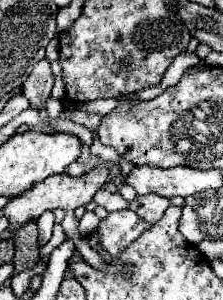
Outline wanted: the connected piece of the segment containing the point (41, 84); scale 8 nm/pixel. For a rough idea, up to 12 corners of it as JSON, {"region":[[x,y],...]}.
{"region":[[40,60],[22,84],[24,96],[36,110],[46,108],[52,72]]}

